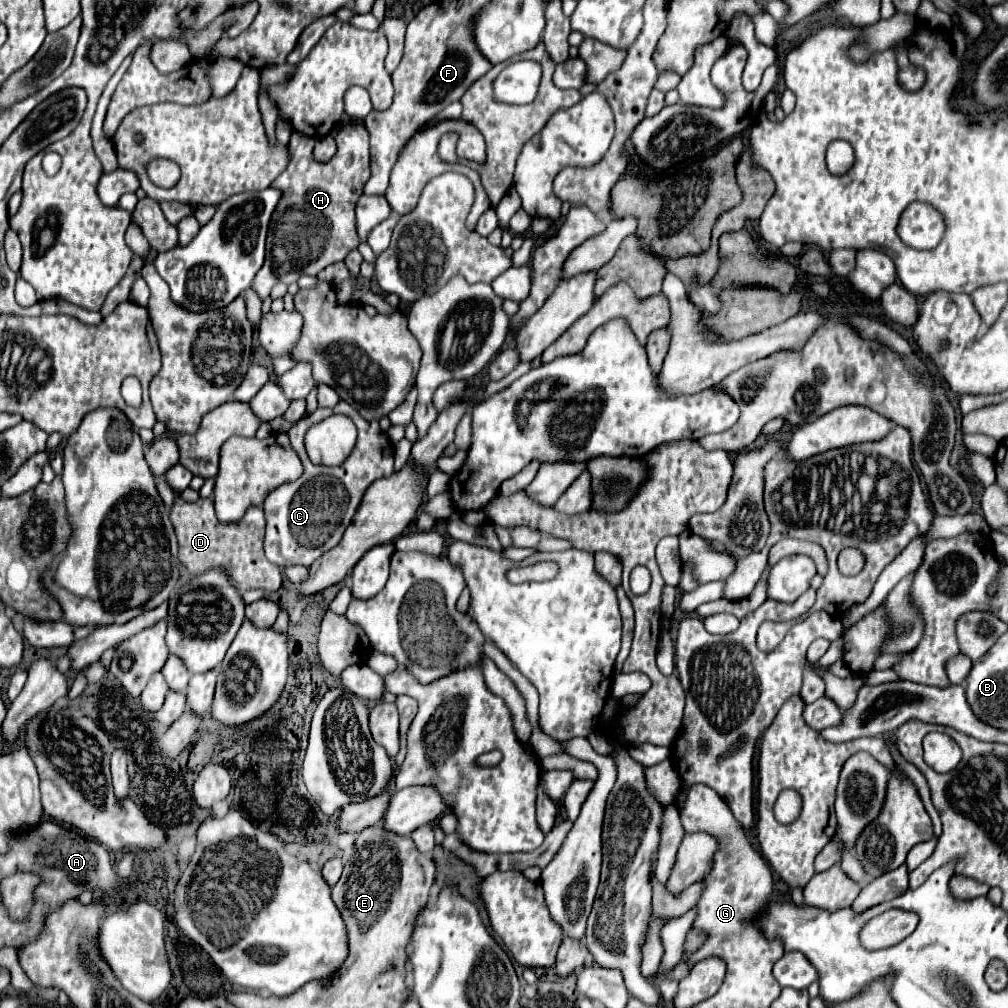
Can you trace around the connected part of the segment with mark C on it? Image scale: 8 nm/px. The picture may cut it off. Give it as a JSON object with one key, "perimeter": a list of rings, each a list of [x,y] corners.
{"perimeter":[[[343,400],[335,408],[317,408],[313,416],[333,416],[333,414],[345,414],[357,426],[357,444],[349,454],[349,458],[335,468],[313,464],[305,452],[305,444],[301,436],[301,432],[307,432],[309,428],[309,418],[301,418],[289,430],[289,438],[293,448],[297,448],[305,472],[295,482],[275,488],[265,498],[265,506],[263,506],[267,520],[265,556],[269,562],[277,564],[279,568],[287,568],[295,564],[309,566],[315,560],[319,560],[325,552],[335,548],[343,538],[343,532],[349,526],[355,510],[359,508],[369,484],[393,474],[393,454],[391,454],[393,444],[379,428],[379,422],[363,420],[357,414],[357,410]]]}

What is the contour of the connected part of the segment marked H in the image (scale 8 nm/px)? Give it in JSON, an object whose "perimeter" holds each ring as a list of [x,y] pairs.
{"perimeter":[[[343,124],[341,132],[337,134],[337,154],[325,162],[315,162],[315,168],[301,168],[301,132],[291,134],[289,150],[293,154],[287,170],[273,180],[273,188],[281,190],[281,200],[271,216],[269,232],[267,232],[267,258],[263,268],[253,280],[253,290],[259,294],[261,300],[265,300],[273,288],[273,284],[293,284],[299,280],[301,274],[317,276],[323,268],[329,264],[335,264],[343,260],[351,250],[357,248],[359,236],[357,236],[357,224],[355,224],[355,204],[359,196],[363,194],[363,186],[369,180],[369,134],[365,126],[361,124]]]}

